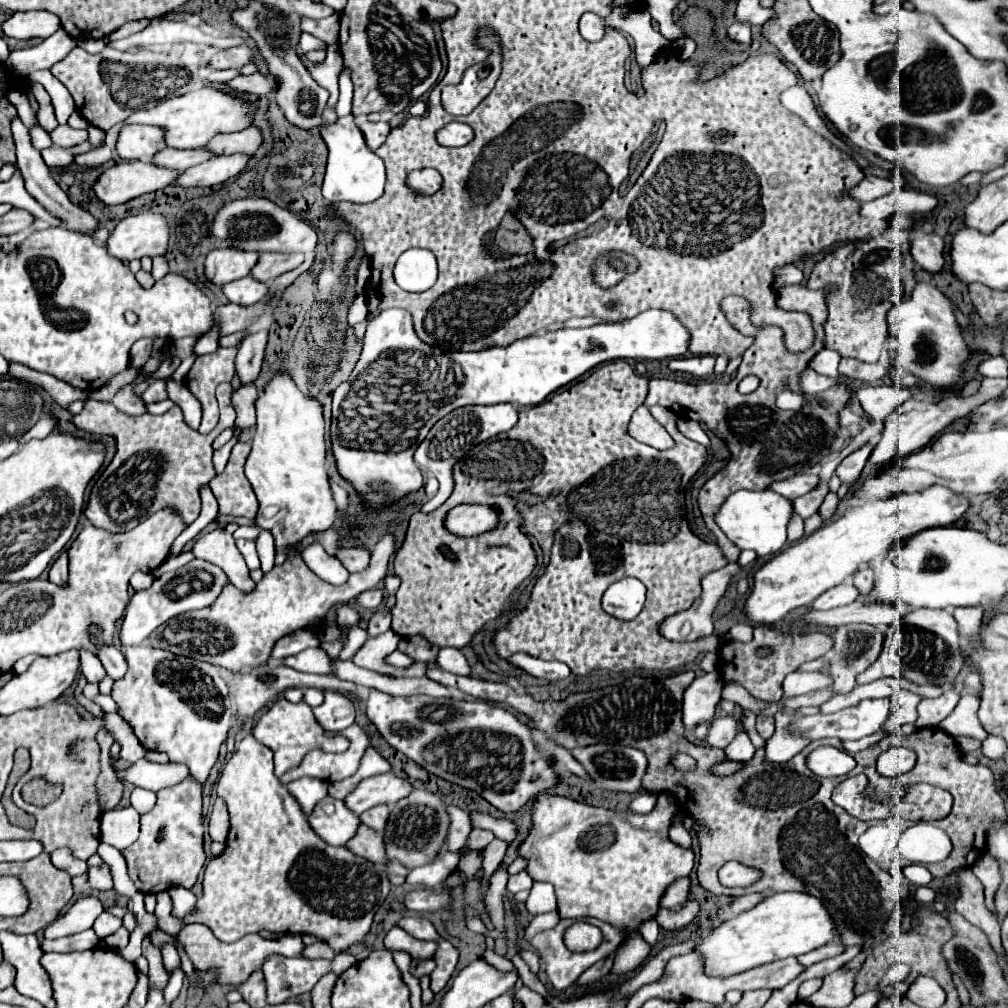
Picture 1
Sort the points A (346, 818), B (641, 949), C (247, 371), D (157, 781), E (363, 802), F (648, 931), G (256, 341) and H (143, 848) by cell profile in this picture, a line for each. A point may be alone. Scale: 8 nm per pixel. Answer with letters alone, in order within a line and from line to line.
A
B
C G
D
E
F
H

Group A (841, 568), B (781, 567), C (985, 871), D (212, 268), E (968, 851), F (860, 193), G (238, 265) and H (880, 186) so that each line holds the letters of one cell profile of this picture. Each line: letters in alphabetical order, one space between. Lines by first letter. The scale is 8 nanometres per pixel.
A B
C
D G
E
F H

